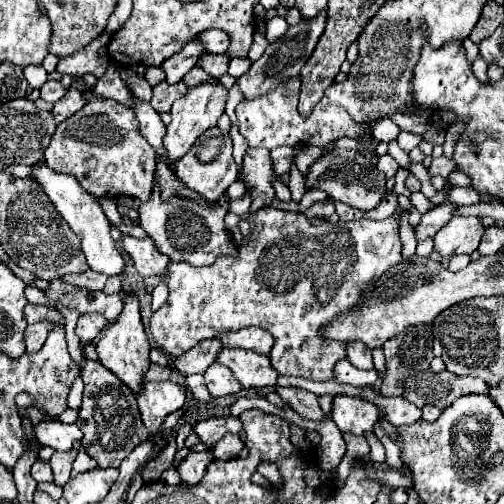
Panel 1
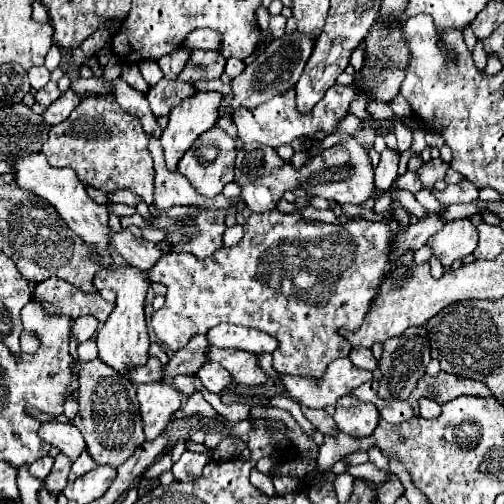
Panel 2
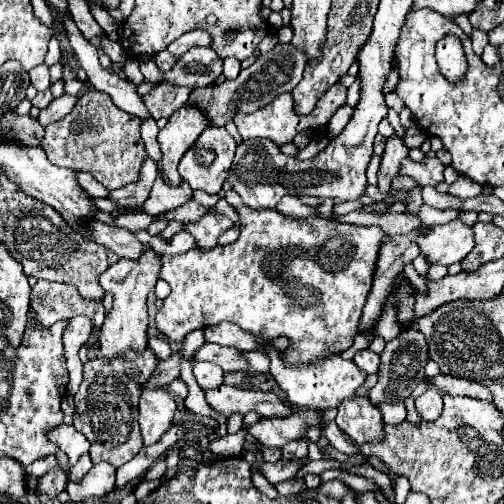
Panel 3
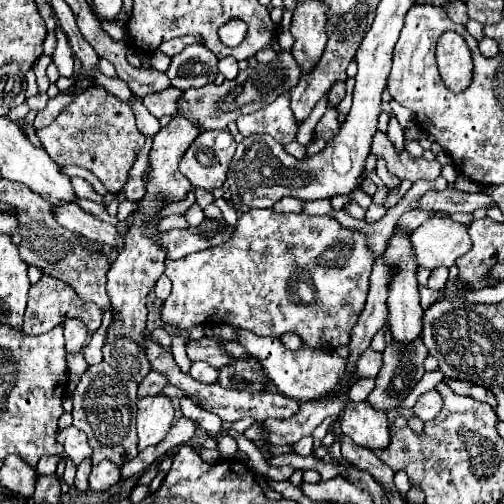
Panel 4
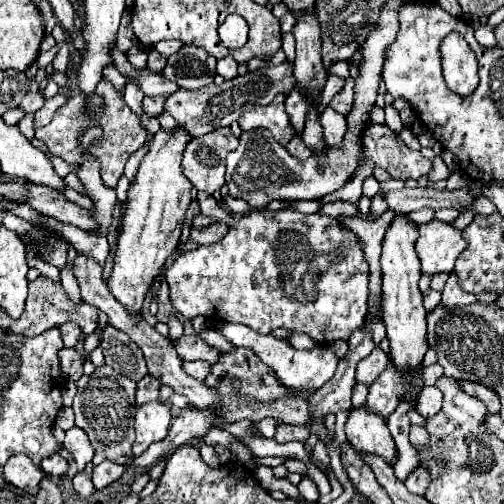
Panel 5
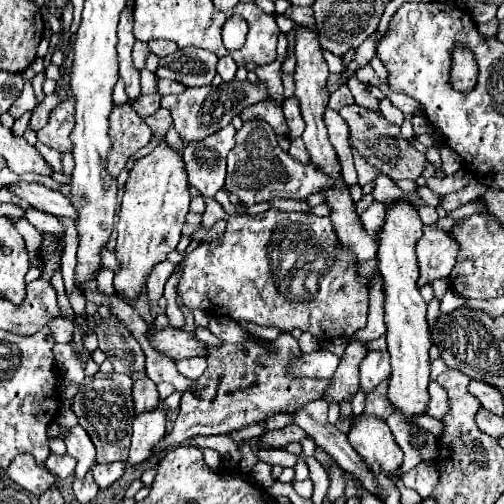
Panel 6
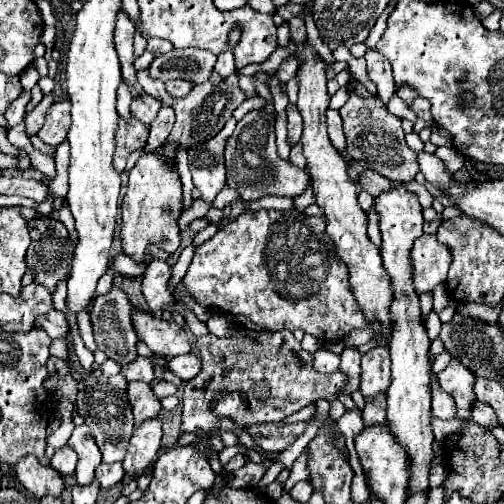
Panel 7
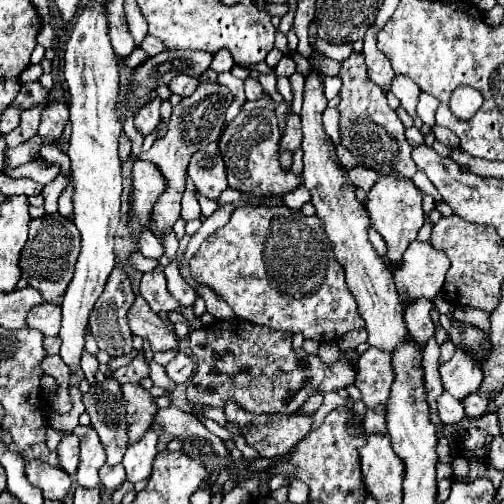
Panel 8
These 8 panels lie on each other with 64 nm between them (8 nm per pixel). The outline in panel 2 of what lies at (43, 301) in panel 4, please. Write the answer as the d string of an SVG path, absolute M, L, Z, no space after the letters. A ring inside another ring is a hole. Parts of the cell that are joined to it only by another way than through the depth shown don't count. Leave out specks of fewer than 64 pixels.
M48 278L34 288L34 300L40 298L48 298L48 314L66 314L72 318L90 314L96 316L100 322L108 320L114 308L114 304L106 302L100 292L80 292L80 288L58 278Z

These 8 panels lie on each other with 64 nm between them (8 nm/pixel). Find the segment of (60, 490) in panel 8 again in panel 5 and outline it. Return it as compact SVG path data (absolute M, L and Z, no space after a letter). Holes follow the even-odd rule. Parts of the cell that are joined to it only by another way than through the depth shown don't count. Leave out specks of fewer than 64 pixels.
M24 454L10 456L2 468L2 474L4 474L4 480L8 484L12 484L12 486L16 486L16 488L20 488L32 496L36 496L38 484L44 478L44 472L40 468L36 468L32 464L32 460Z

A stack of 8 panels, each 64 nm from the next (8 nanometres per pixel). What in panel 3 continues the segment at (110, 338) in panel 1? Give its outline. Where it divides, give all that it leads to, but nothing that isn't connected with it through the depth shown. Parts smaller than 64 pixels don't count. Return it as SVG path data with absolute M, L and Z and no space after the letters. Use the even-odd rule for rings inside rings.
M144 252L140 260L126 260L120 258L114 266L110 266L100 282L100 286L114 296L114 308L106 316L100 334L98 334L98 346L100 346L100 356L106 360L120 358L124 356L126 350L134 352L144 352L148 345L148 310L147 297L150 290L154 290L154 284L158 280L160 272L160 256L156 252Z

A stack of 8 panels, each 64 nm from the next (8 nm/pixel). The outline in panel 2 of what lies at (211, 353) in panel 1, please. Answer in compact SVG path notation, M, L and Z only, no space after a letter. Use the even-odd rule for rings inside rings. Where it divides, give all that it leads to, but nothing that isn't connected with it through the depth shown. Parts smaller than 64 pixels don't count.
M194 336L180 352L172 356L168 366L164 368L164 376L170 378L178 374L196 374L208 362L208 356L204 356L208 348L210 342L206 336Z

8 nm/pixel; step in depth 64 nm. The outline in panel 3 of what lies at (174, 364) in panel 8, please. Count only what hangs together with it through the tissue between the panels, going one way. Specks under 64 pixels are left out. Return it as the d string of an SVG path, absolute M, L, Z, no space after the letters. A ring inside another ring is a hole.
M196 362L194 364L194 376L202 390L206 388L218 388L224 382L224 370L212 362Z

